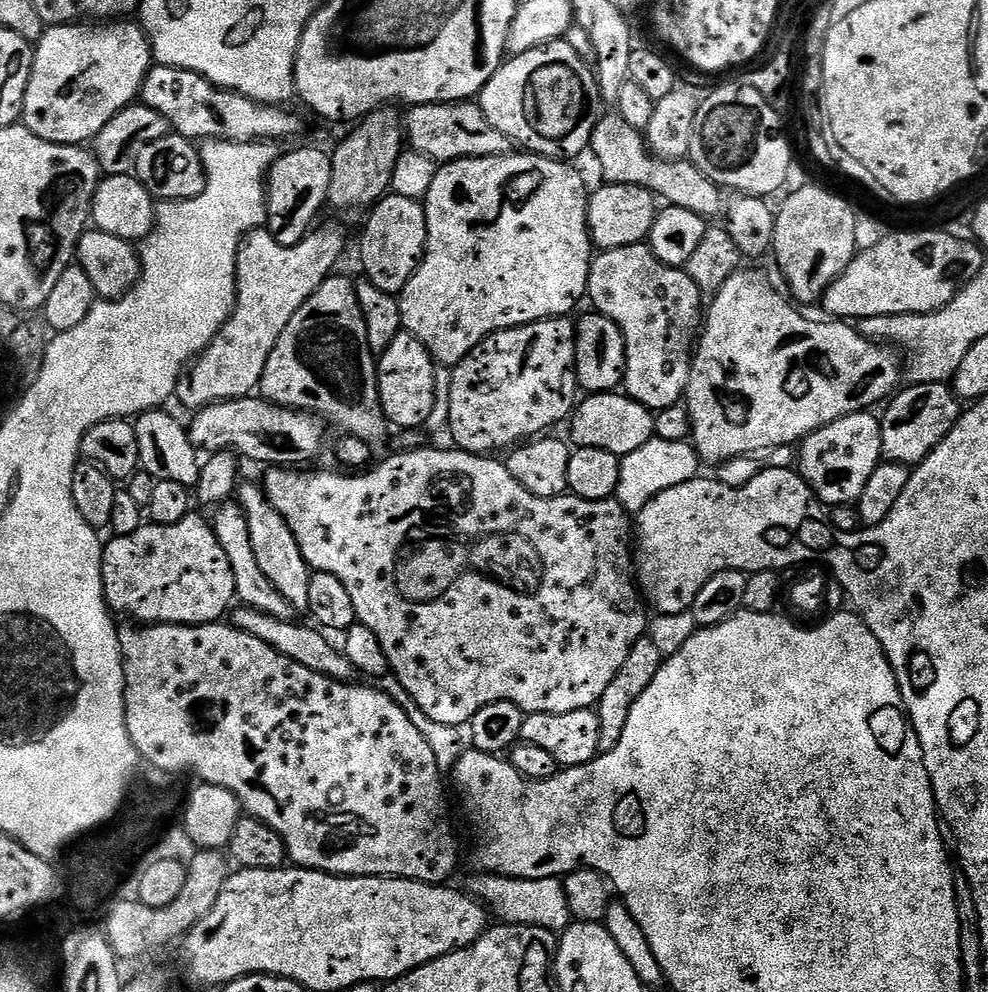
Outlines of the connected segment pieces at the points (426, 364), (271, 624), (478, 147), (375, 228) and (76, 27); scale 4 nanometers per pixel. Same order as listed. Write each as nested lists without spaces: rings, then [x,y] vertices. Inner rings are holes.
[[[401,330],[385,352],[378,356],[380,405],[389,425],[400,430],[420,430],[427,425],[434,410],[437,365],[432,355],[410,333]]]
[[[236,606],[231,609],[230,623],[233,628],[241,628],[242,631],[250,633],[254,638],[266,642],[266,646],[278,650],[278,654],[286,654],[286,658],[298,662],[298,666],[306,666],[306,670],[314,670],[318,674],[330,677],[332,680],[343,680],[345,682],[351,681],[357,675],[355,666],[349,662],[337,645],[335,648],[327,640],[329,637],[319,627],[311,626],[312,628],[307,628],[304,624],[296,624],[295,619],[279,620],[270,614],[262,614],[262,610],[254,610],[243,606]]]
[[[479,103],[417,104],[406,112],[406,140],[411,151],[420,152],[437,162],[465,160],[475,156],[502,156],[513,151],[514,145],[506,134],[494,130],[486,122]]]
[[[385,194],[371,205],[368,214],[368,221],[364,224],[364,233],[360,236],[360,264],[364,267],[363,275],[371,284],[378,286],[378,290],[399,294],[406,286],[406,282],[410,282],[410,278],[416,273],[416,268],[424,256],[426,246],[424,205],[418,200],[402,198],[395,194]]]
[[[77,22],[49,27],[34,44],[32,73],[26,86],[22,123],[38,138],[55,144],[84,146],[118,114],[139,97],[148,69],[153,67],[152,47],[143,27],[133,22]]]

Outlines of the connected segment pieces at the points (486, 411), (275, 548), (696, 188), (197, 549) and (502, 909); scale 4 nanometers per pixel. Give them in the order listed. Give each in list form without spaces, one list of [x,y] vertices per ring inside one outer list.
[[[553,318],[550,320],[536,320],[532,324],[523,324],[517,328],[507,328],[501,332],[492,332],[482,341],[474,351],[468,355],[462,363],[455,365],[450,372],[450,410],[448,411],[447,431],[452,432],[452,440],[457,449],[461,452],[473,454],[492,454],[495,448],[511,449],[529,438],[539,437],[541,434],[552,430],[555,424],[560,424],[571,417],[577,403],[578,385],[576,382],[576,327],[573,321],[568,318]]]
[[[241,483],[238,488],[238,503],[243,508],[244,517],[250,526],[250,542],[254,546],[254,558],[258,558],[262,574],[270,578],[274,590],[278,590],[278,594],[282,594],[282,598],[290,602],[292,609],[297,613],[307,613],[313,569],[309,568],[302,558],[302,550],[298,550],[294,534],[290,526],[286,526],[286,518],[282,518],[282,514],[278,514],[278,510],[274,510],[274,506],[268,503],[268,497],[264,495],[259,483]]]
[[[615,114],[601,115],[596,121],[592,131],[591,155],[596,155],[600,163],[600,172],[609,184],[637,184],[649,188],[652,195],[661,201],[667,202],[671,207],[682,210],[694,210],[694,214],[705,218],[721,215],[722,195],[721,189],[706,174],[702,174],[692,165],[692,161],[662,160],[653,156],[646,147],[645,137],[634,126],[622,122],[622,118]]]
[[[196,514],[173,524],[145,523],[134,534],[112,536],[102,554],[104,601],[113,613],[129,616],[129,621],[146,624],[215,624],[229,615],[236,600],[234,570],[226,558],[212,524]]]
[[[479,875],[472,880],[471,895],[481,901],[495,919],[496,916],[500,919],[497,921],[508,926],[545,928],[547,932],[557,934],[573,923],[570,906],[566,902],[566,890],[559,879],[519,880],[509,876]]]

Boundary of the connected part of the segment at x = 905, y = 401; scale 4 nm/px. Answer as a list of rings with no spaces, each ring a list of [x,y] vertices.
[[[947,383],[901,387],[886,406],[888,409],[880,416],[883,459],[909,466],[922,463],[948,437],[962,415],[961,401]]]

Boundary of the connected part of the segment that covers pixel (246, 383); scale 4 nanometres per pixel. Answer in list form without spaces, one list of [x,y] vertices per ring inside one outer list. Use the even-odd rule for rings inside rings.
[[[336,224],[319,228],[309,231],[304,240],[294,246],[282,246],[264,226],[253,228],[241,239],[240,248],[236,251],[236,309],[224,323],[222,331],[196,357],[191,365],[192,373],[190,368],[186,376],[188,389],[184,392],[184,400],[193,404],[193,409],[199,410],[219,400],[237,400],[253,395],[259,389],[262,370],[266,370],[266,358],[270,358],[270,350],[274,350],[282,330],[286,330],[286,322],[298,314],[302,302],[306,302],[306,298],[310,298],[310,294],[322,286],[324,279],[337,271],[336,263],[344,252],[344,232]]]

